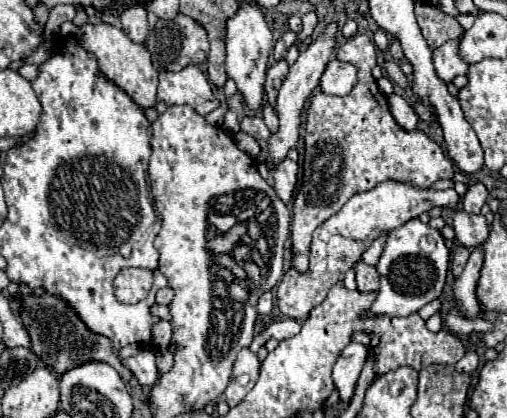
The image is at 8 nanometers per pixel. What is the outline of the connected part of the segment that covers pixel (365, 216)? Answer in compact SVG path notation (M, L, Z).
M385 180L367 192L355 194L337 214L333 214L327 222L323 222L313 232L313 242L311 242L311 252L309 252L309 260L311 260L309 272L299 274L291 268L279 282L277 306L279 306L281 314L295 318L299 322L305 320L309 316L309 312L325 300L329 288L343 280L345 272L361 258L361 252L381 232L389 232L393 228L403 226L405 222L427 212L431 206L455 206L457 204L455 198L457 198L457 194L453 188L449 188L449 190L433 190L433 188L421 190L421 188L415 188L401 180Z

